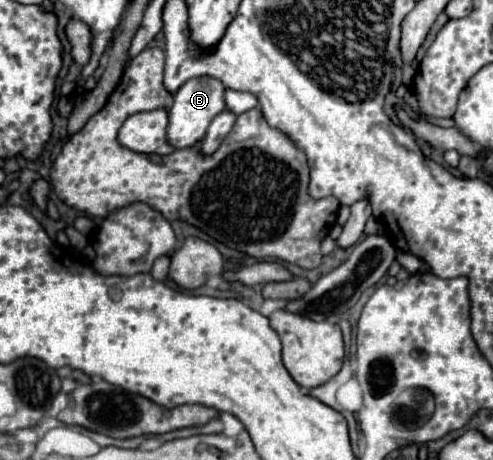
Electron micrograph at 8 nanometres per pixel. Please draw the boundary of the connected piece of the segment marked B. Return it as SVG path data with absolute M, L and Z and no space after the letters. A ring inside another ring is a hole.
M206 76L188 80L174 94L174 102L172 102L170 110L168 110L166 140L176 150L192 148L194 144L198 144L204 138L204 134L206 134L212 118L218 116L224 108L226 108L226 104L224 104L224 86L222 86L222 82L218 82L216 78L206 78Z

